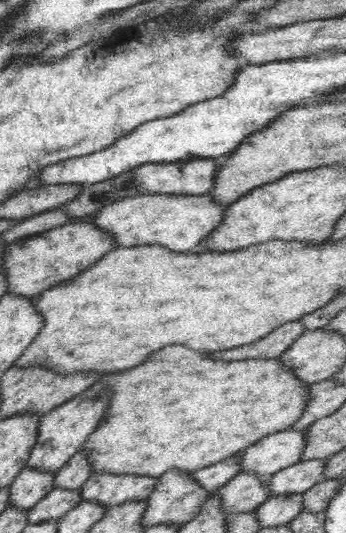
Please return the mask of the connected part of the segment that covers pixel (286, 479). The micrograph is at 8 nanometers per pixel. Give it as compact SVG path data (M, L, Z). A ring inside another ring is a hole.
M325 459L302 460L277 472L265 485L269 487L273 497L289 493L302 493L326 480L325 466L327 466Z

